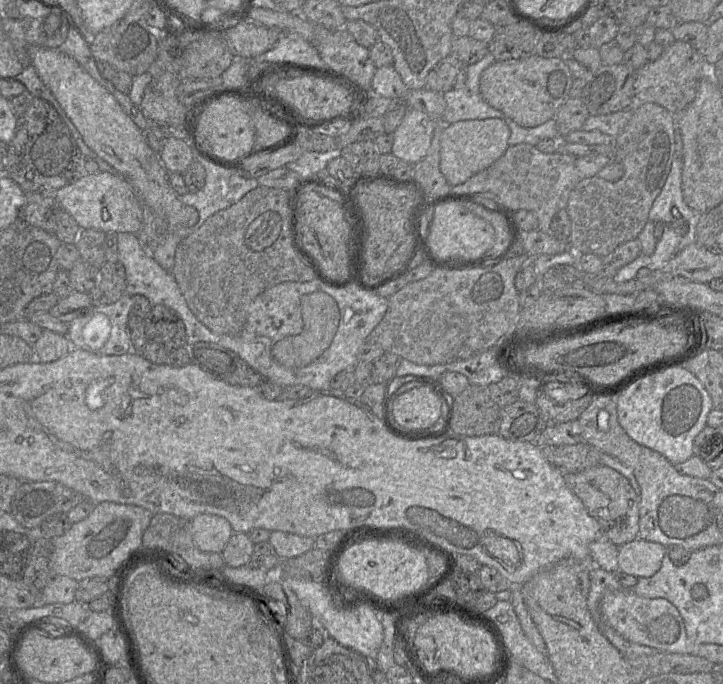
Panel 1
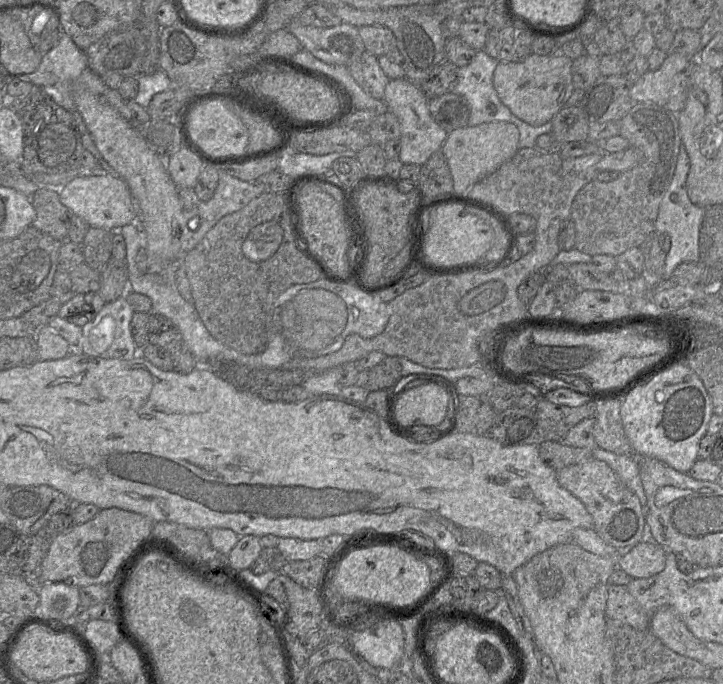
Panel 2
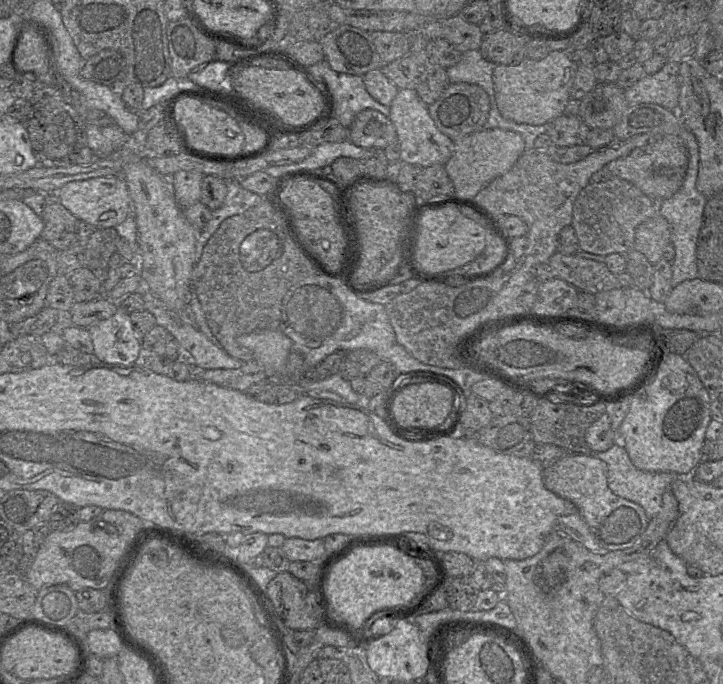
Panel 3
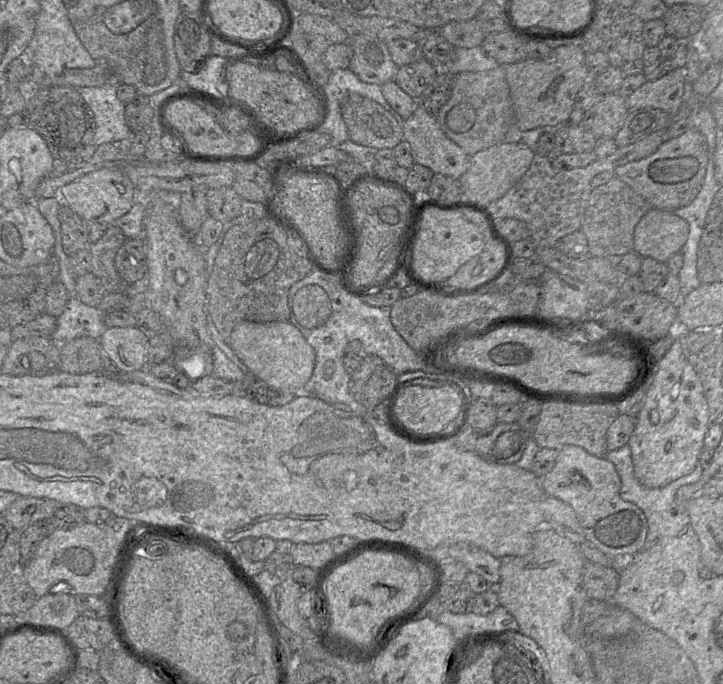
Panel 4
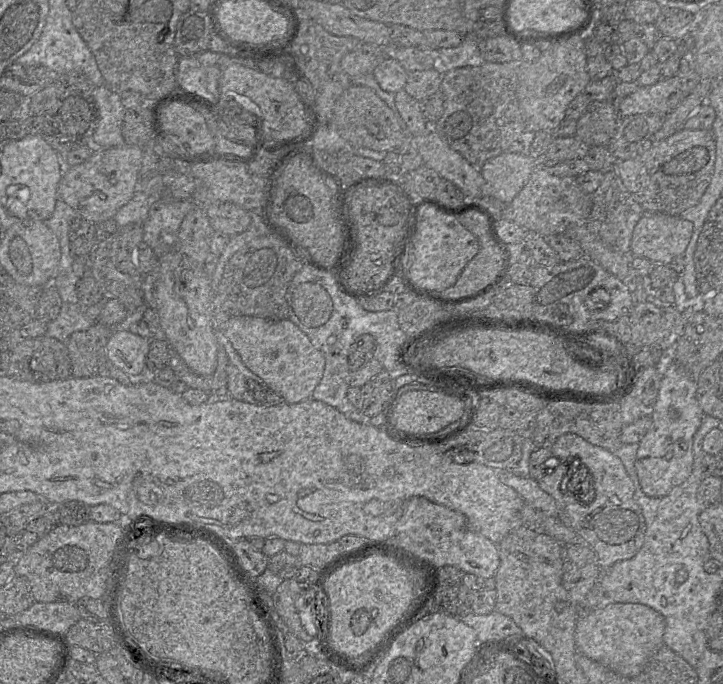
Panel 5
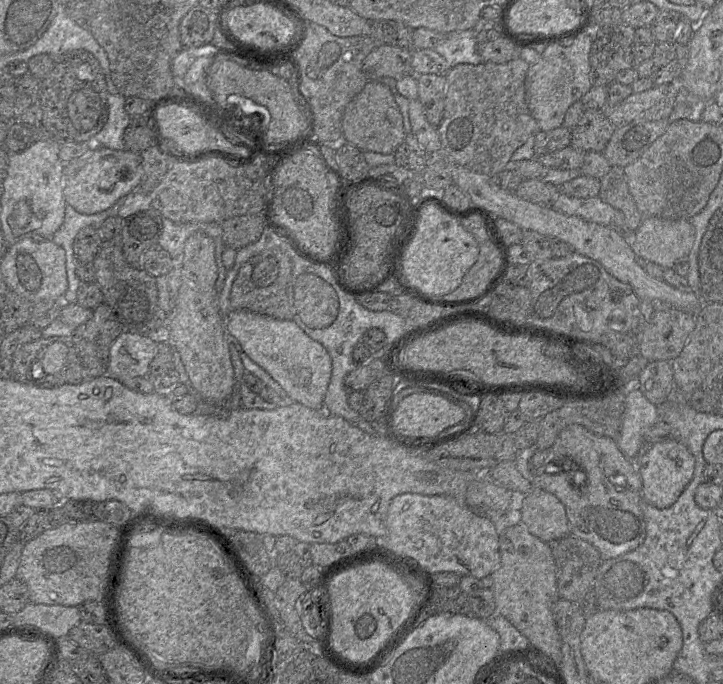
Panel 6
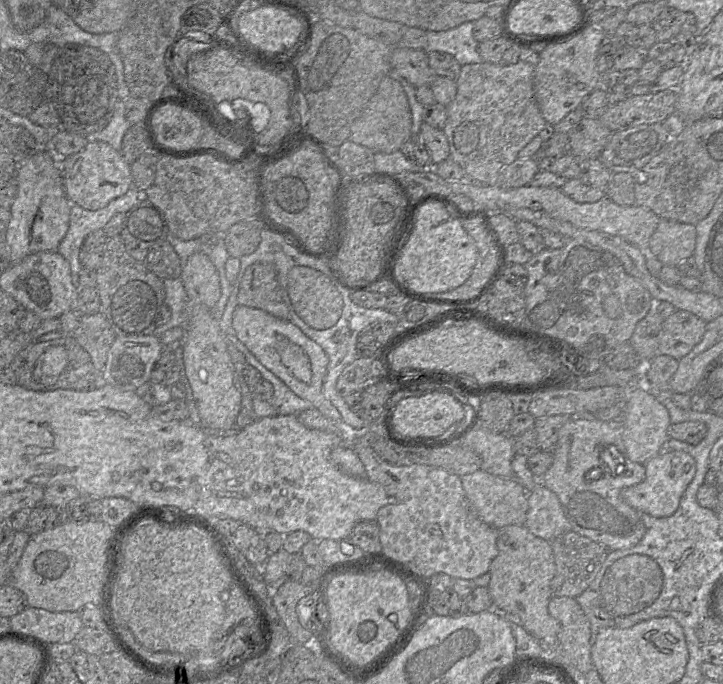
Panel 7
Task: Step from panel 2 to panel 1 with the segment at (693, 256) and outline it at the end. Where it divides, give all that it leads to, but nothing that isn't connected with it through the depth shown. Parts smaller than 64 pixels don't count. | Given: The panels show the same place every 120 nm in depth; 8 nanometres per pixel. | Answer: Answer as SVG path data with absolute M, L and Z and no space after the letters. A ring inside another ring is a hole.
M675 157L667 180L649 211L649 220L653 222L662 221L664 223L664 232L657 241L654 253L651 255L641 253L632 262L618 269L613 280L615 282L627 282L635 279L638 270L641 268L646 267L651 271L656 271L664 267L677 253L696 242L696 228L701 219L701 214L689 207L684 200L682 191L682 160L680 157Z

